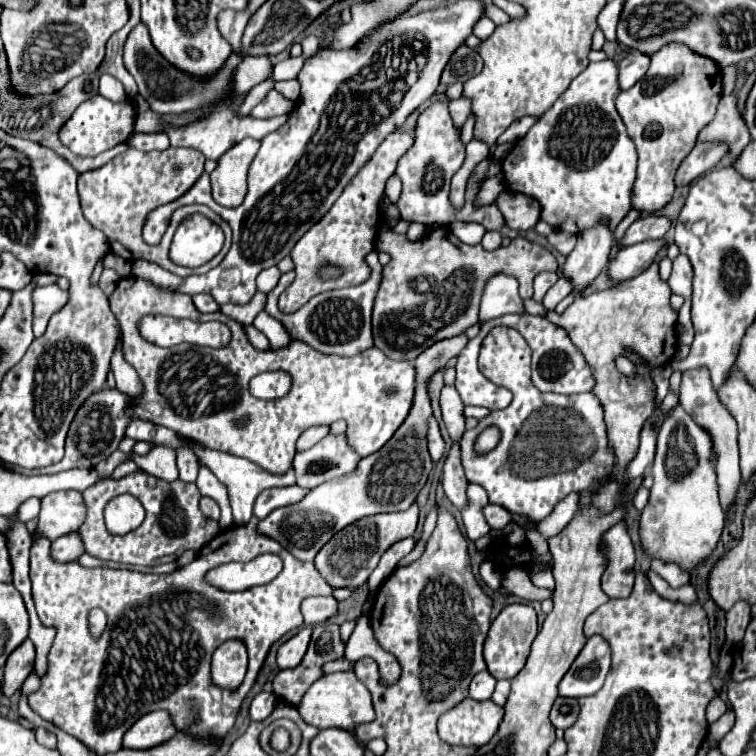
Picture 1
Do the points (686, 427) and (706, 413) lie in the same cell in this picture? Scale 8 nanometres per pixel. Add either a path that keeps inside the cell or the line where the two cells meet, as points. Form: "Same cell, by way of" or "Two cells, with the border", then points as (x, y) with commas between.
Two cells, with the border (680, 400), (684, 410), (701, 427), (704, 427), (708, 434), (711, 434), (715, 452), (714, 459), (716, 462), (720, 500)

